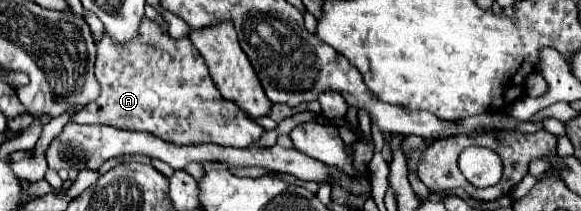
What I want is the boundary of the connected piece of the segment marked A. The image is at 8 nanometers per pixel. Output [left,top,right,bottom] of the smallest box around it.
[71,17,265,147]

